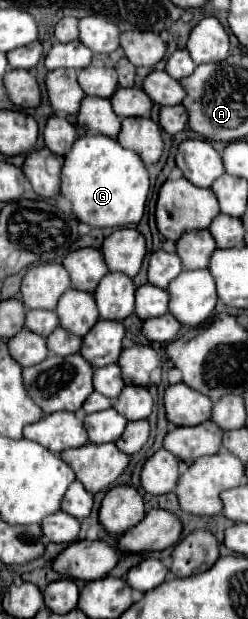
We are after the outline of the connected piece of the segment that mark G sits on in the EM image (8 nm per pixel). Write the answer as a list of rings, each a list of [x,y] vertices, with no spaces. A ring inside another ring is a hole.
[[[103,134],[81,136],[75,140],[69,154],[65,154],[61,194],[73,204],[73,212],[81,222],[97,228],[121,228],[137,224],[143,218],[149,194],[149,172],[141,156],[123,148],[115,138]]]

